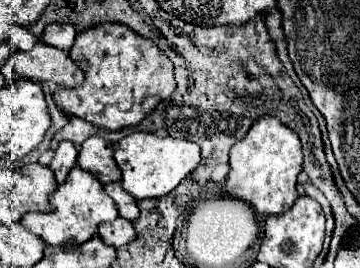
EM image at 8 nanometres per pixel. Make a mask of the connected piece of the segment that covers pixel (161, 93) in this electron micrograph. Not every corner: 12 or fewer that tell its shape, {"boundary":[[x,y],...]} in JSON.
{"boundary":[[116,22],[78,32],[64,112],[136,126],[176,88],[168,56]]}

